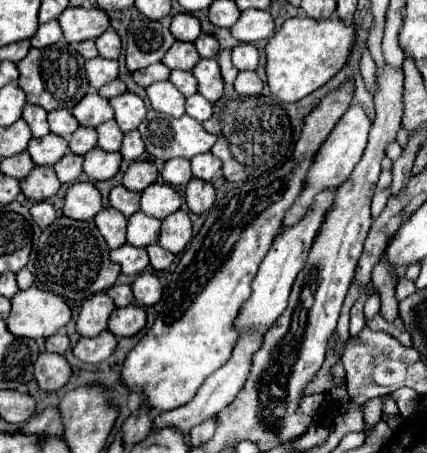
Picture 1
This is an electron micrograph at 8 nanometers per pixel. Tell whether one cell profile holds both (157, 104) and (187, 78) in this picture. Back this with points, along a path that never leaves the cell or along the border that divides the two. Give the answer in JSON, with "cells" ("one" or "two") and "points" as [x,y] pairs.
{"cells":"two","points":[[169,80],[173,83],[173,86],[175,86],[175,88],[177,88],[177,90],[179,90],[179,92],[186,99]]}

